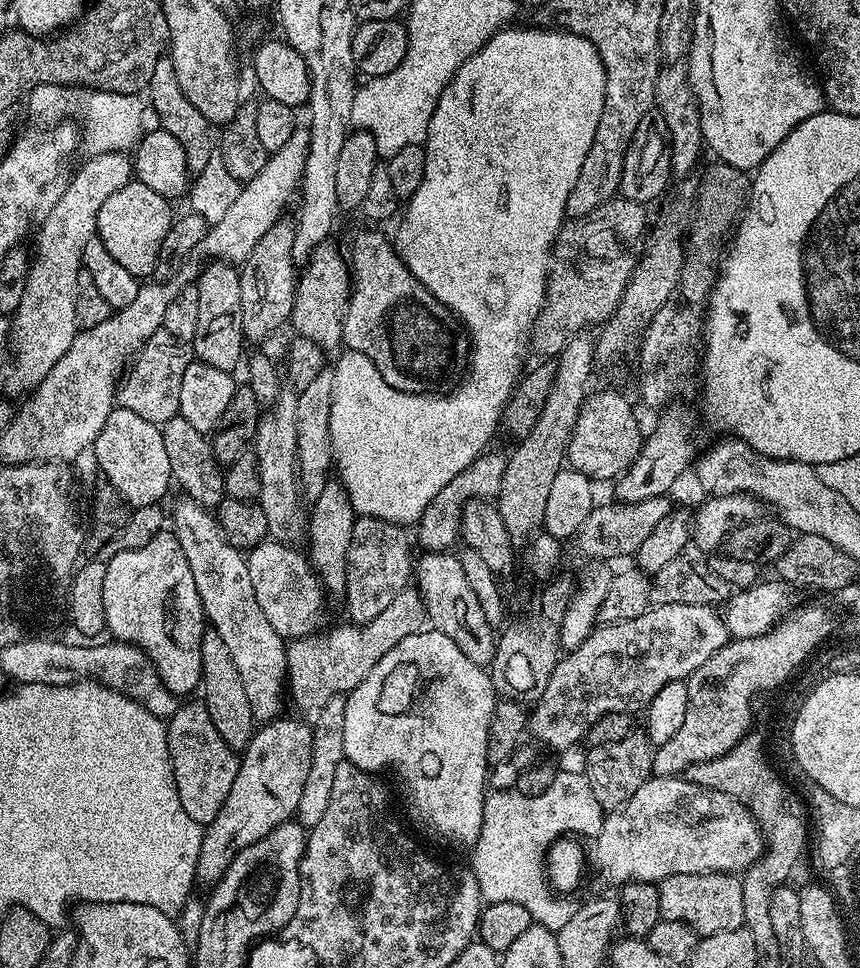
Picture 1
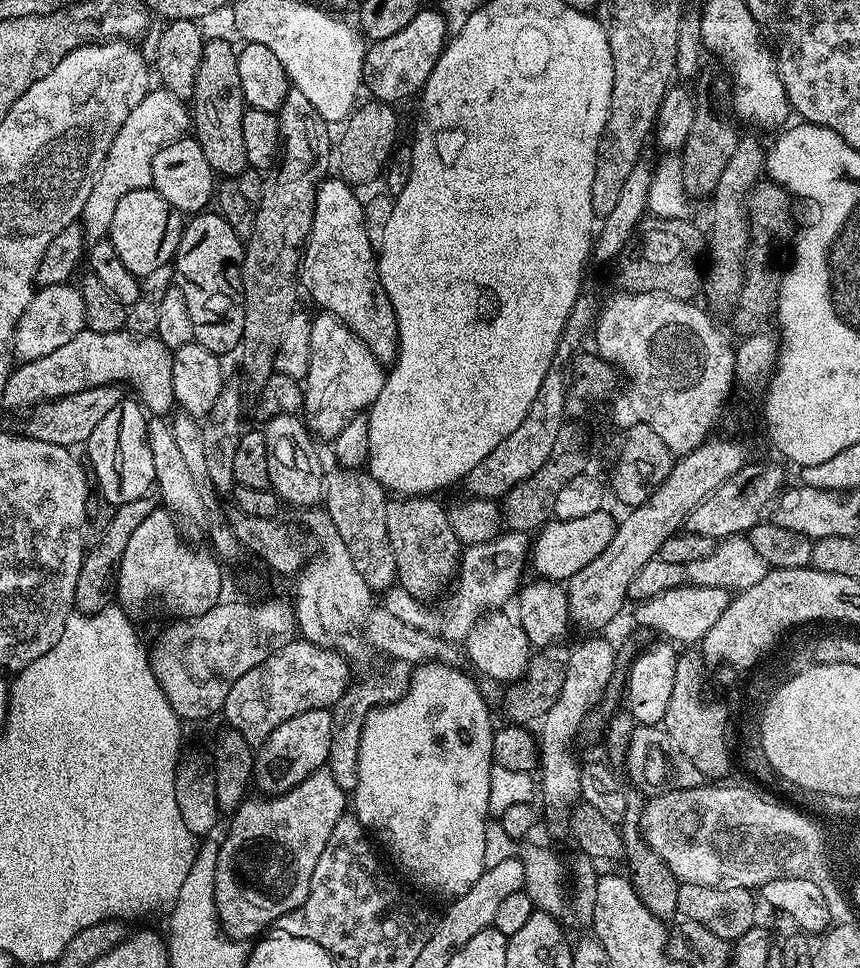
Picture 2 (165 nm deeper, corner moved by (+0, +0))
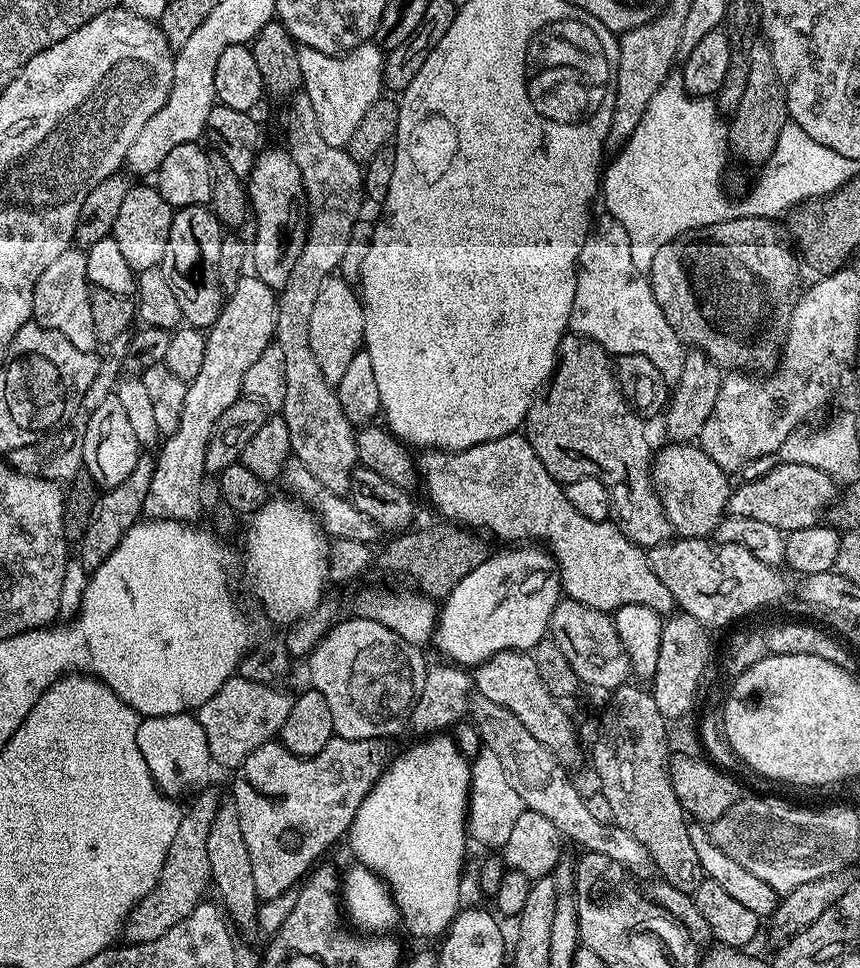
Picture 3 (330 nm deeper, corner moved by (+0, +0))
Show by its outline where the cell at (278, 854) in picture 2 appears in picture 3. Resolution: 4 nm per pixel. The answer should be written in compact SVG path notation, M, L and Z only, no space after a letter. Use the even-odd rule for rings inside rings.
M333 735L332 740L326 742L326 746L318 754L299 756L276 740L268 740L262 746L258 746L258 750L251 752L240 764L239 768L235 769L233 776L236 777L232 780L232 796L230 796L230 800L238 810L238 818L242 822L242 834L246 834L246 850L250 850L250 866L254 866L254 886L261 901L277 898L278 895L295 889L312 872L314 865L323 857L320 855L331 844L336 844L339 840L341 843L345 839L348 828L354 822L354 814L358 814L358 806L362 806L362 802L370 794L377 780L380 779L381 773L384 772L386 765L389 763L390 755L388 756L386 745L387 743L384 740L351 740L350 738Z

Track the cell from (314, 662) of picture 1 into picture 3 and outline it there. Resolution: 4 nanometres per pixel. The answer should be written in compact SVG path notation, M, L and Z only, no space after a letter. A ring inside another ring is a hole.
M239 674L231 676L222 690L218 690L210 702L194 713L202 730L206 730L213 765L220 767L221 764L224 768L235 770L251 752L258 750L258 746L268 740L276 740L286 718L290 718L293 699L293 693L283 692L280 686L248 680Z

